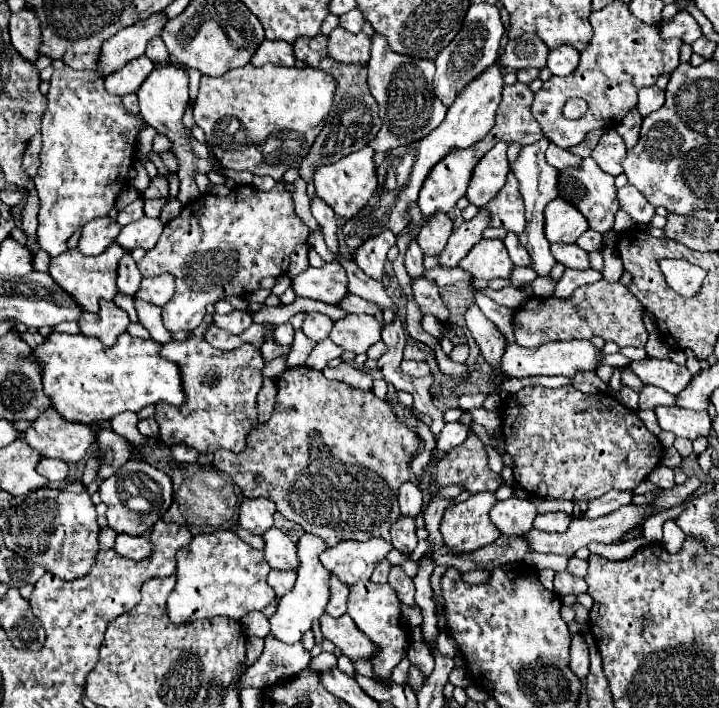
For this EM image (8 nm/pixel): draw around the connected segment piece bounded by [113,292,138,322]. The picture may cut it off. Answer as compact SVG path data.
M118 292L113 301L115 301L119 307L127 311L131 322L138 322L137 312L135 310L134 300L132 297L123 295L123 293Z

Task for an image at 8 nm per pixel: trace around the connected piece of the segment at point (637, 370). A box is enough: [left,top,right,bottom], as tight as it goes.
[627,357,693,395]

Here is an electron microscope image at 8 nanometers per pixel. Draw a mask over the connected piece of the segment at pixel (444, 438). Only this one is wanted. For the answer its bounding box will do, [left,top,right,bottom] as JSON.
[437,423,471,453]

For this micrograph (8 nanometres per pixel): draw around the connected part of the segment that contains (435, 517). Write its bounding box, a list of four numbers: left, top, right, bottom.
[425,497,455,551]

